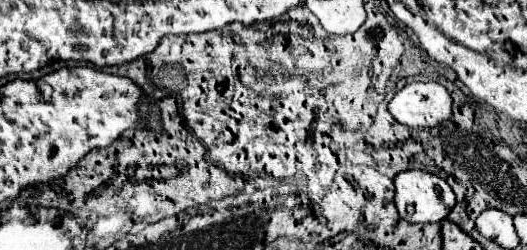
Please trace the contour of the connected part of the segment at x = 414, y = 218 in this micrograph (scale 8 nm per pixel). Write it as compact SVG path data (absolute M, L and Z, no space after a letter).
M406 170L402 174L398 174L398 178L394 180L396 184L396 208L400 212L400 216L406 222L412 224L440 224L442 220L448 218L450 210L456 206L456 196L452 192L452 188L438 176L422 172L422 170Z

